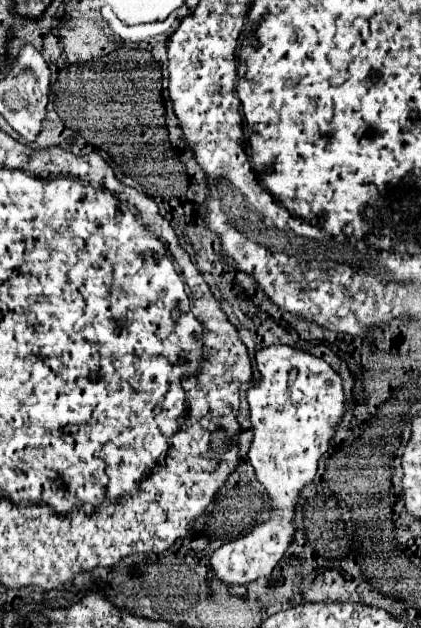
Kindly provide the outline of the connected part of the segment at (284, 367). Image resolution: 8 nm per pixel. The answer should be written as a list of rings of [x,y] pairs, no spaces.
[[[279,344],[279,346],[267,346],[267,348],[259,350],[255,360],[257,360],[257,368],[259,368],[263,380],[259,386],[253,386],[247,390],[251,426],[255,432],[247,458],[257,472],[257,480],[267,488],[267,492],[271,496],[272,515],[267,522],[256,525],[243,538],[231,540],[213,552],[211,570],[227,586],[243,586],[257,578],[271,576],[273,569],[283,558],[287,546],[291,544],[291,538],[297,529],[296,524],[293,524],[291,520],[293,520],[293,508],[295,508],[299,490],[315,478],[319,458],[329,450],[337,424],[343,420],[345,410],[347,410],[345,394],[343,394],[343,380],[323,358]]]

